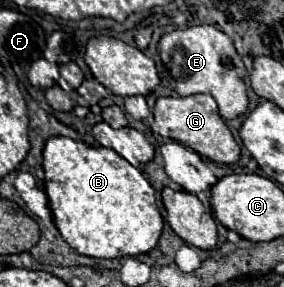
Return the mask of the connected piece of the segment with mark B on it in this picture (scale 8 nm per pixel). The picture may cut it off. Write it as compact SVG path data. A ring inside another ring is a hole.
M51 137L43 149L43 171L45 171L45 191L49 197L49 207L53 221L61 237L81 255L95 259L111 257L137 257L149 253L157 247L163 229L163 217L155 203L155 191L143 173L107 147L91 147L83 141L69 137Z

